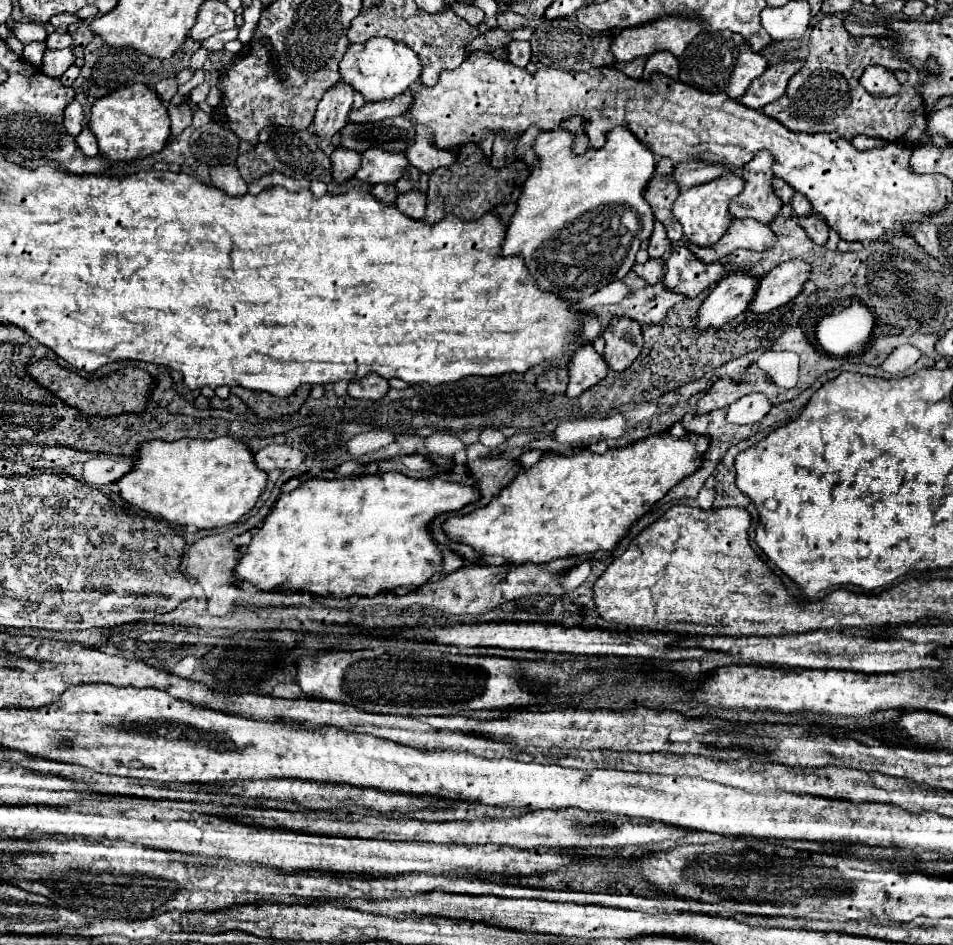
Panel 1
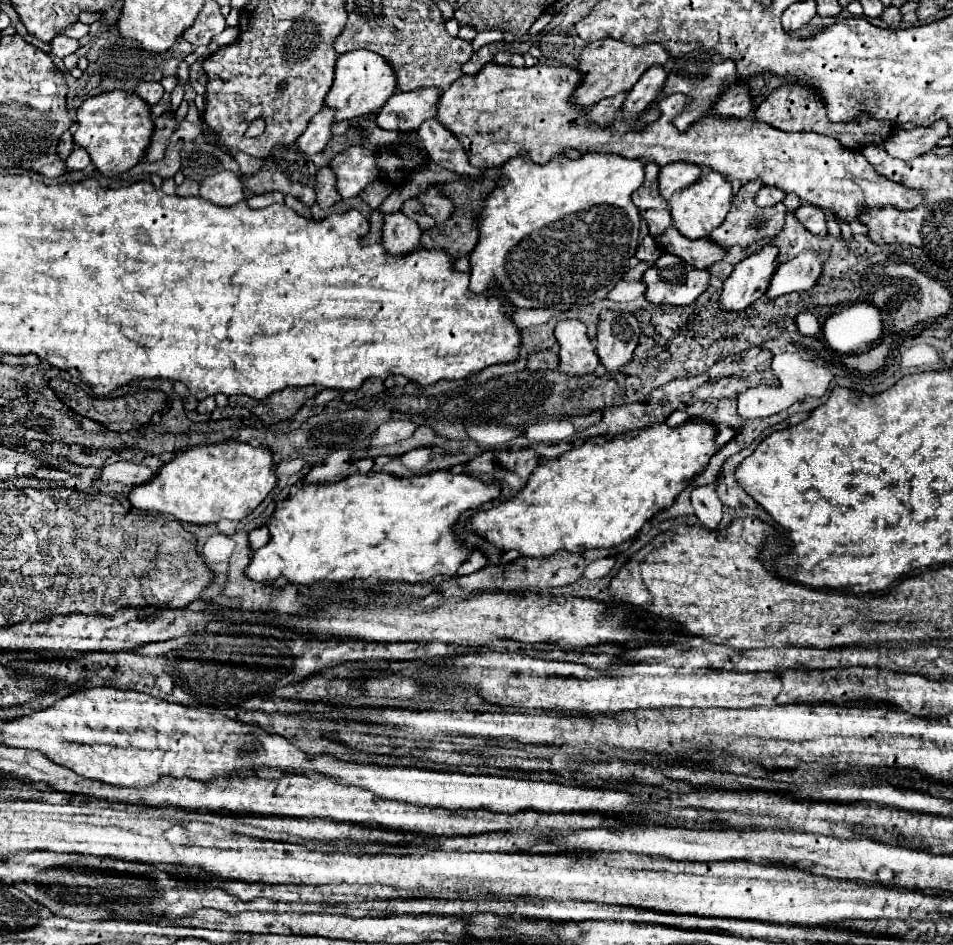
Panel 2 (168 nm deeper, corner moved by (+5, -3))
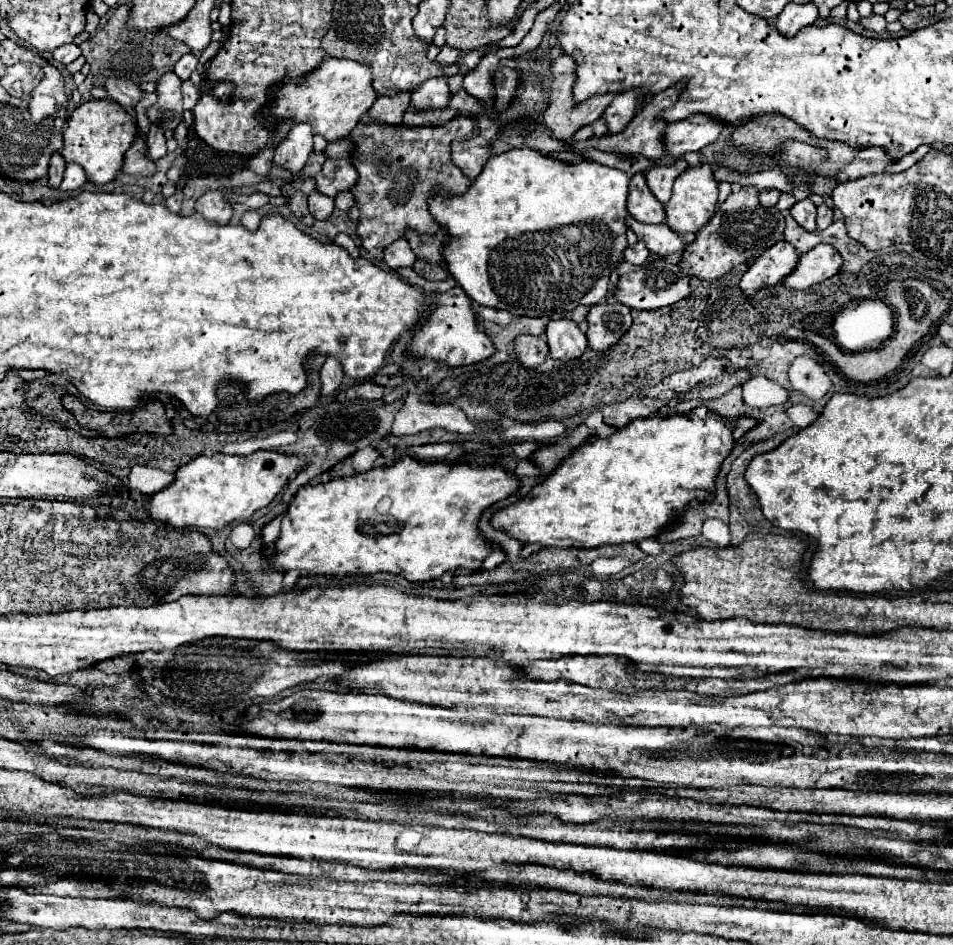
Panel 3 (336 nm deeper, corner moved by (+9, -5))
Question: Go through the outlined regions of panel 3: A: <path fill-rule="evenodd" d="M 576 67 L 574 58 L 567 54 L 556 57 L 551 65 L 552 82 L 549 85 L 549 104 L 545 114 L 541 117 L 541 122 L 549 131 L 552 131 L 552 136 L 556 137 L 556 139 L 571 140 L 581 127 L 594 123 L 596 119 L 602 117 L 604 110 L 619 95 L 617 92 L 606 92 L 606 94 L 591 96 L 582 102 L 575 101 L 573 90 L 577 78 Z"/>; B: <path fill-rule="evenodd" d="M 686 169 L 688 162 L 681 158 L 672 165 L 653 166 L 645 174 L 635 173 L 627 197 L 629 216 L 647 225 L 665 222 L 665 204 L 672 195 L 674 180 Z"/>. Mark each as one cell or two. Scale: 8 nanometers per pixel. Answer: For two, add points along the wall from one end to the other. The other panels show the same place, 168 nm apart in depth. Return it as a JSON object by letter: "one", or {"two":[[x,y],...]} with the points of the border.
{"A":"one","B":{"two":[[645,174],[645,181],[649,190],[664,204]]}}

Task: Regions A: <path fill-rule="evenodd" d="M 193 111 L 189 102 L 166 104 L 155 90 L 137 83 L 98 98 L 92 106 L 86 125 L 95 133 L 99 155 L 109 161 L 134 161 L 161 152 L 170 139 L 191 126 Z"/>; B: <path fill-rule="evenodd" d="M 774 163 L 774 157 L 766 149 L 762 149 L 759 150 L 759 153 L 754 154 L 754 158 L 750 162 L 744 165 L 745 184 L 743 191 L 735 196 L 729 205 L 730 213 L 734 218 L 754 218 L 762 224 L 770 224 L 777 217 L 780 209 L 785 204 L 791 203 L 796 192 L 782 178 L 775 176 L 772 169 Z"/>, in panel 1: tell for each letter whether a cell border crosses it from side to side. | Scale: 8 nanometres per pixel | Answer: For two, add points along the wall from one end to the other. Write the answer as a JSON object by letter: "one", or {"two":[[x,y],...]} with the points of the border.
{"A":{"two":[[167,104],[169,121],[170,138]]},"B":{"two":[[776,177],[771,183],[772,188],[783,205]]}}

